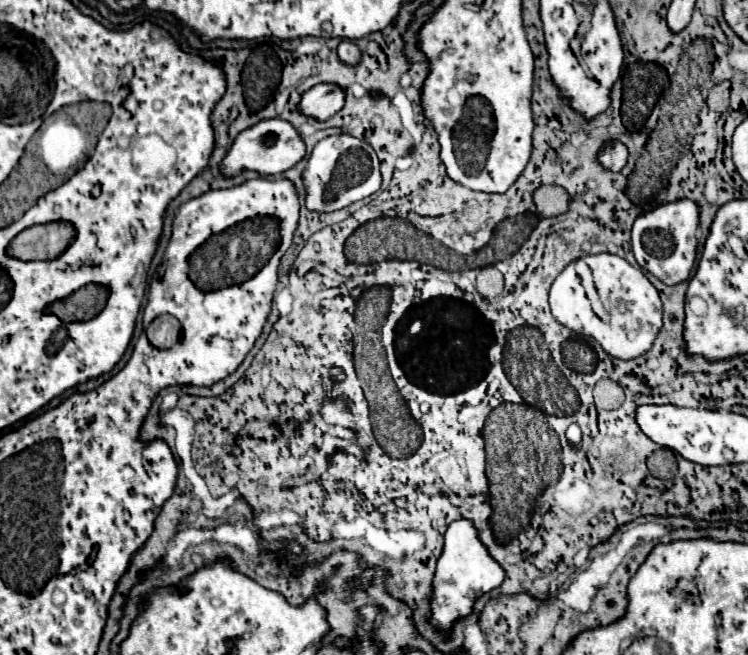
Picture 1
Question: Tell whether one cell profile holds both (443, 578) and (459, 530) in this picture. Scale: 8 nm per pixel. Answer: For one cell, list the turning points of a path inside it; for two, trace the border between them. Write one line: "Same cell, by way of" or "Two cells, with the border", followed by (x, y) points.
Same cell, by way of (453, 554)

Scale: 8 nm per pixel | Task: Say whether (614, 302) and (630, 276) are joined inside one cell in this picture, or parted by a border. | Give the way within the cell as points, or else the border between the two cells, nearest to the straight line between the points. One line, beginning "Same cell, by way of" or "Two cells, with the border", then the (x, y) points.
Same cell, by way of (624, 296), (633, 294)

